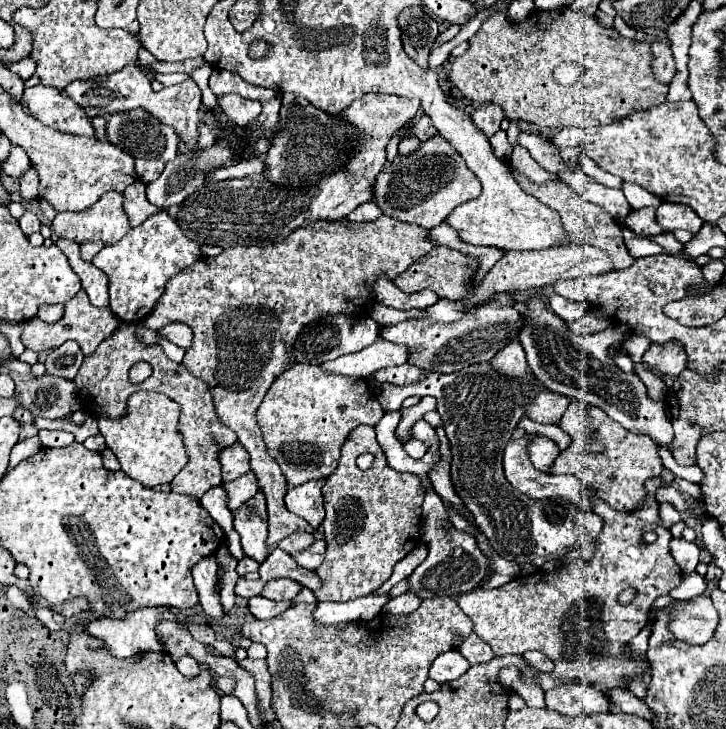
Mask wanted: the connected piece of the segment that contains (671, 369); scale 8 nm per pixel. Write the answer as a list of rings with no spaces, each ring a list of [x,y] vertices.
[[[676,340],[664,344],[650,344],[642,356],[642,364],[658,374],[678,376],[686,368],[686,350]]]

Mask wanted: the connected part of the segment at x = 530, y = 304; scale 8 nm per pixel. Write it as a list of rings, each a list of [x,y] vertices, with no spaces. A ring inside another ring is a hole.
[[[528,298],[524,312],[524,328],[520,332],[520,344],[526,352],[528,366],[536,380],[550,392],[580,400],[588,406],[602,408],[612,420],[634,434],[650,436],[656,446],[668,446],[674,440],[670,410],[664,400],[652,400],[646,392],[644,382],[632,372],[616,372],[614,360],[608,356],[608,348],[614,342],[626,340],[629,329],[623,324],[608,326],[604,332],[590,336],[576,336],[568,330],[566,322],[560,320],[540,298]]]

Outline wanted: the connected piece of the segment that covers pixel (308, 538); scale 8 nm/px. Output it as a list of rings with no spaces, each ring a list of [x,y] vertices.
[[[296,532],[296,534],[290,534],[284,540],[280,540],[278,548],[282,548],[288,554],[294,554],[294,552],[300,552],[300,550],[308,548],[312,542],[314,542],[314,534],[310,534],[310,532]]]

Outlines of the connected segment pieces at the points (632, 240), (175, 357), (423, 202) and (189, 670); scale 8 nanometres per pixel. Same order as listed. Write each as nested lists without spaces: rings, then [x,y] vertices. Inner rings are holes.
[[[624,226],[624,242],[626,242],[626,248],[628,248],[630,256],[634,256],[634,258],[646,258],[646,256],[662,254],[664,252],[656,242],[652,242],[650,238],[634,234],[626,226]]]
[[[160,338],[160,346],[162,346],[162,350],[164,350],[164,354],[172,360],[172,362],[182,362],[182,356],[184,356],[184,350],[182,348],[178,348],[178,346],[174,346],[172,342],[168,342],[168,340],[164,340],[164,338]]]
[[[432,136],[426,142],[420,142],[418,150],[412,154],[398,154],[392,162],[384,164],[374,184],[374,202],[382,214],[430,230],[438,226],[456,206],[480,196],[480,192],[480,180],[470,172],[462,156],[442,136]]]
[[[190,656],[180,658],[180,660],[176,662],[176,666],[178,666],[178,670],[182,670],[182,672],[184,672],[184,676],[186,676],[186,678],[194,678],[194,676],[198,676],[198,672],[200,672],[198,662],[196,662],[194,658],[190,658]]]

